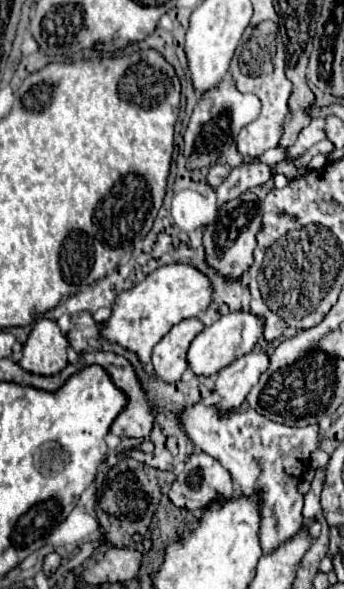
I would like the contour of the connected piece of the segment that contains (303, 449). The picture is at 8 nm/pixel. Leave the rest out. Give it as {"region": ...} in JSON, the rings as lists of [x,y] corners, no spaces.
{"region":[[[195,404],[183,414],[183,430],[197,450],[207,452],[231,472],[243,496],[259,496],[259,540],[263,554],[273,552],[301,528],[303,496],[297,492],[297,484],[309,468],[311,452],[317,450],[317,426],[291,428],[265,418],[251,408],[243,412],[223,412],[217,406]]]}

